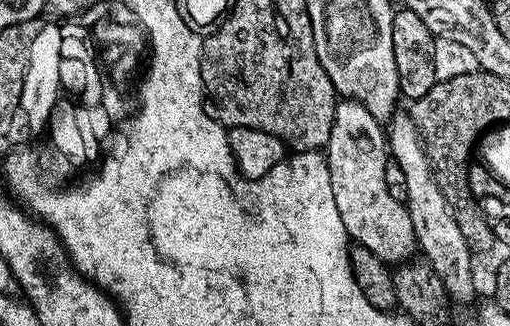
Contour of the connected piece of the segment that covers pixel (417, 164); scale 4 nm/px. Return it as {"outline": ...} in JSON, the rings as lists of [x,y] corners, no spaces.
{"outline":[[[398,112],[387,123],[387,145],[392,161],[403,168],[403,176],[407,176],[407,192],[404,201],[409,208],[411,222],[415,228],[417,245],[424,259],[439,274],[446,292],[454,303],[465,302],[473,294],[473,261],[475,255],[470,250],[467,240],[463,240],[463,232],[459,228],[459,220],[455,220],[455,212],[451,204],[447,204],[447,196],[439,188],[425,151],[425,143],[419,136],[419,128],[415,128],[412,113]]]}

